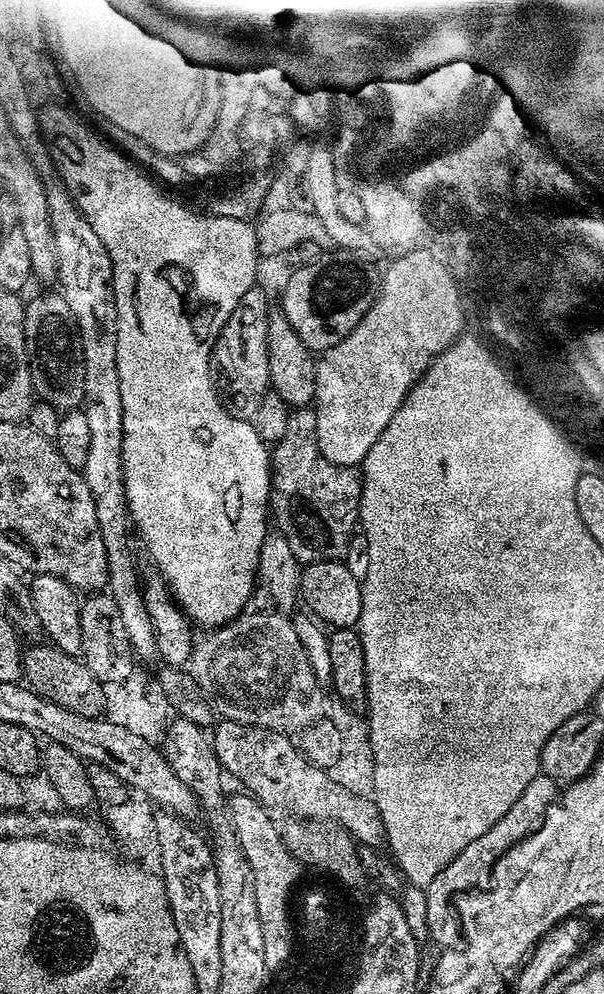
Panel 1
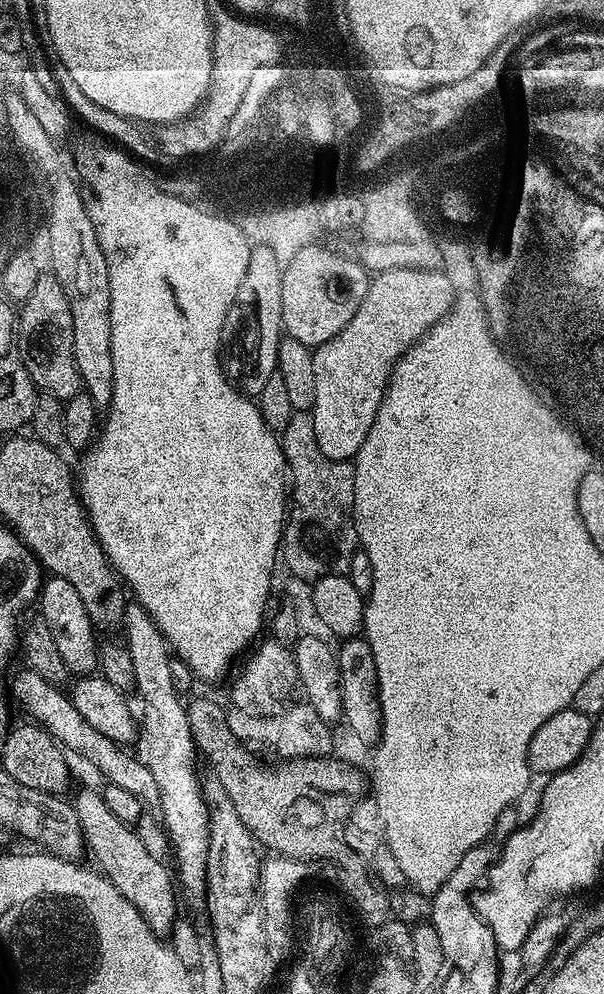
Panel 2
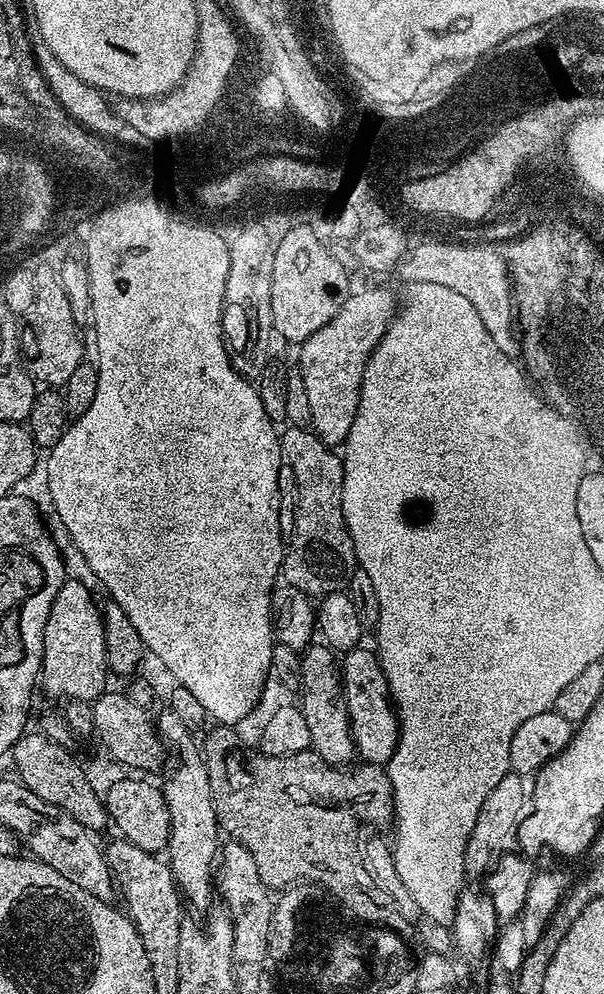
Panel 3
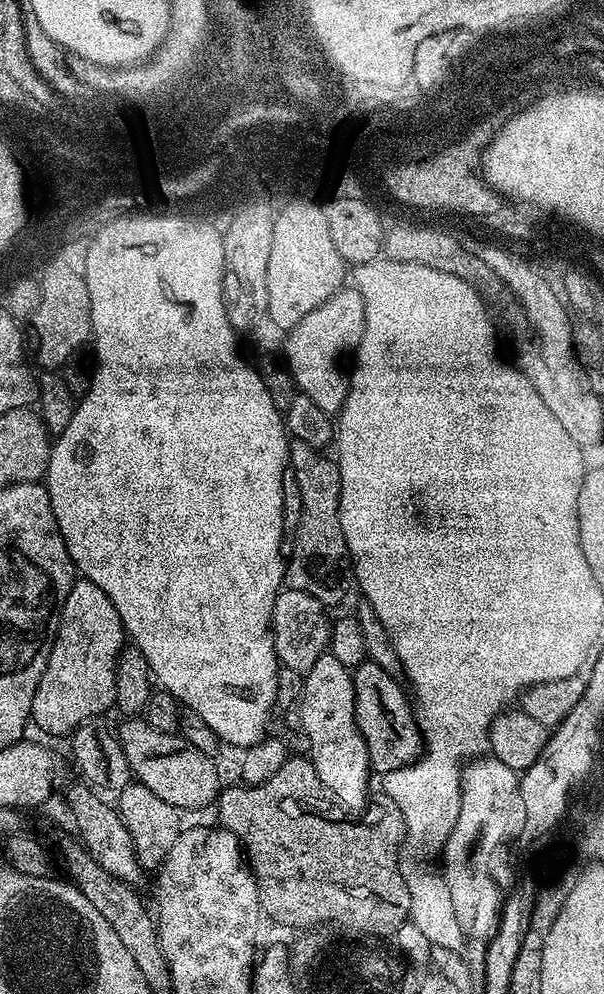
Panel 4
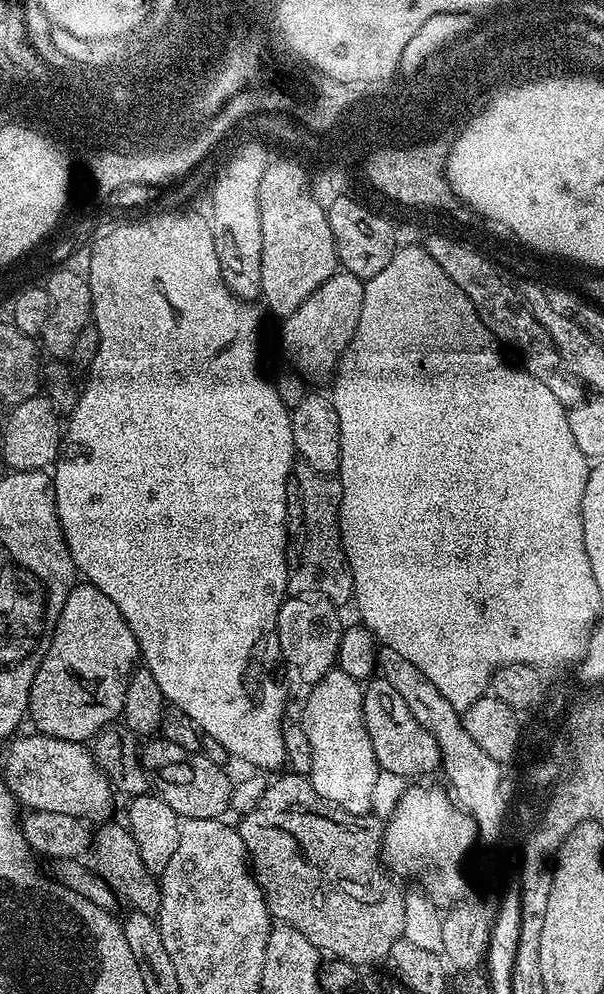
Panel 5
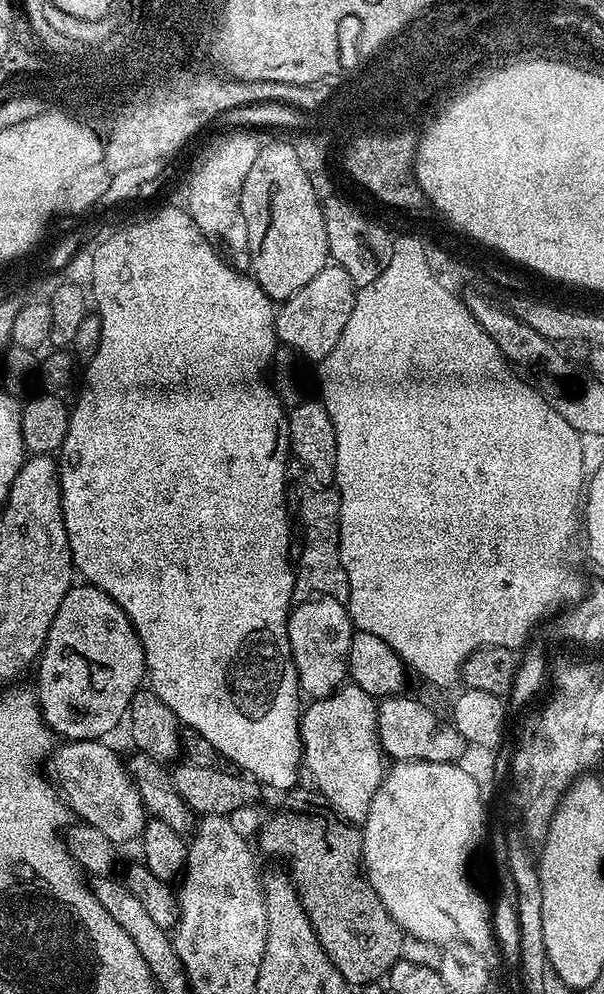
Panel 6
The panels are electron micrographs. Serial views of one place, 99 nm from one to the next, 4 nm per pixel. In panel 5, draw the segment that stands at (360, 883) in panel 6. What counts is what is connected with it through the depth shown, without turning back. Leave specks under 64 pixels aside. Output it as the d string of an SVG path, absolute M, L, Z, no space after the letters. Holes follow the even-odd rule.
M307 775L280 776L271 781L256 808L239 817L238 829L248 851L252 875L256 877L273 921L296 924L322 949L332 949L349 960L376 960L387 952L388 945L400 933L401 899L405 893L399 883L393 888L390 883L388 886L352 884L348 880L348 860L340 858L346 854L346 848L336 846L336 840L333 840L332 852L320 852L320 856L296 856L296 852L292 852L288 828L292 828L296 812L304 816L303 808L316 799L316 791ZM320 864L324 864L324 872L320 872Z

